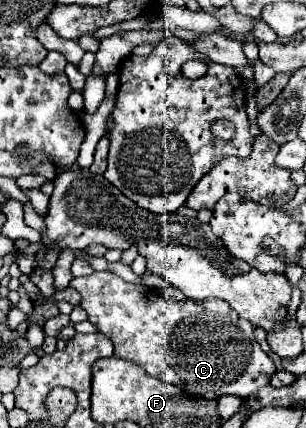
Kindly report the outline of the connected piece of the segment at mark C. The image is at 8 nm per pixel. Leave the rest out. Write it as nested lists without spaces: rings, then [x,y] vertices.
[[[95,271],[87,277],[75,277],[69,287],[81,293],[81,307],[87,311],[89,321],[113,341],[115,357],[141,365],[151,377],[159,377],[185,391],[193,391],[193,397],[215,401],[219,393],[233,393],[245,399],[251,391],[265,387],[275,373],[273,361],[261,351],[253,337],[253,325],[239,319],[239,315],[235,315],[235,311],[231,311],[231,307],[221,299],[173,301],[169,297],[151,297],[149,287],[125,283],[121,277],[105,271]]]

